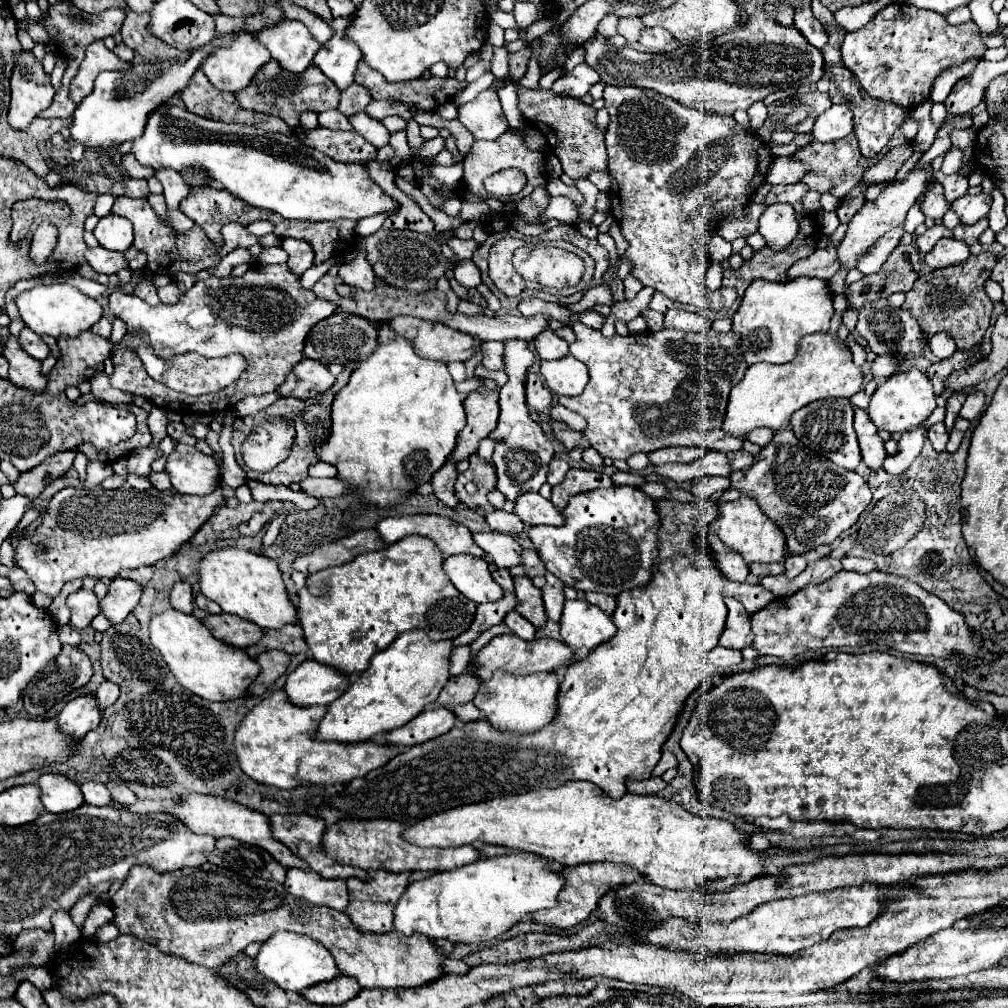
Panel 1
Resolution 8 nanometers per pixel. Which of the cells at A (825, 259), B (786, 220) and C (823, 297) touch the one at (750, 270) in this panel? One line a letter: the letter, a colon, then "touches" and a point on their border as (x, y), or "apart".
A: touches (796, 261)
B: touches (782, 249)
C: touches (766, 280)

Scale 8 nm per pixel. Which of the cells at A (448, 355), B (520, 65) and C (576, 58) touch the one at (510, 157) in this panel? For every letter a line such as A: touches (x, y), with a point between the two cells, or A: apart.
A: apart
B: apart
C: apart

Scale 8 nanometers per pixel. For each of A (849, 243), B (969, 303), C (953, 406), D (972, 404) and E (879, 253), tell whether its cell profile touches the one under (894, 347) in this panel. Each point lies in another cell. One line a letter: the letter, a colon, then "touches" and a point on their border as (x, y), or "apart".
A: apart
B: touches (914, 316)
C: apart
D: apart
E: apart

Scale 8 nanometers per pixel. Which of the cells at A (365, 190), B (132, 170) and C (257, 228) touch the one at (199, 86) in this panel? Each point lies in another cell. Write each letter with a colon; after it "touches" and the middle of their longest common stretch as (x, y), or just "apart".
A: touches (237, 123)
B: apart
C: apart

